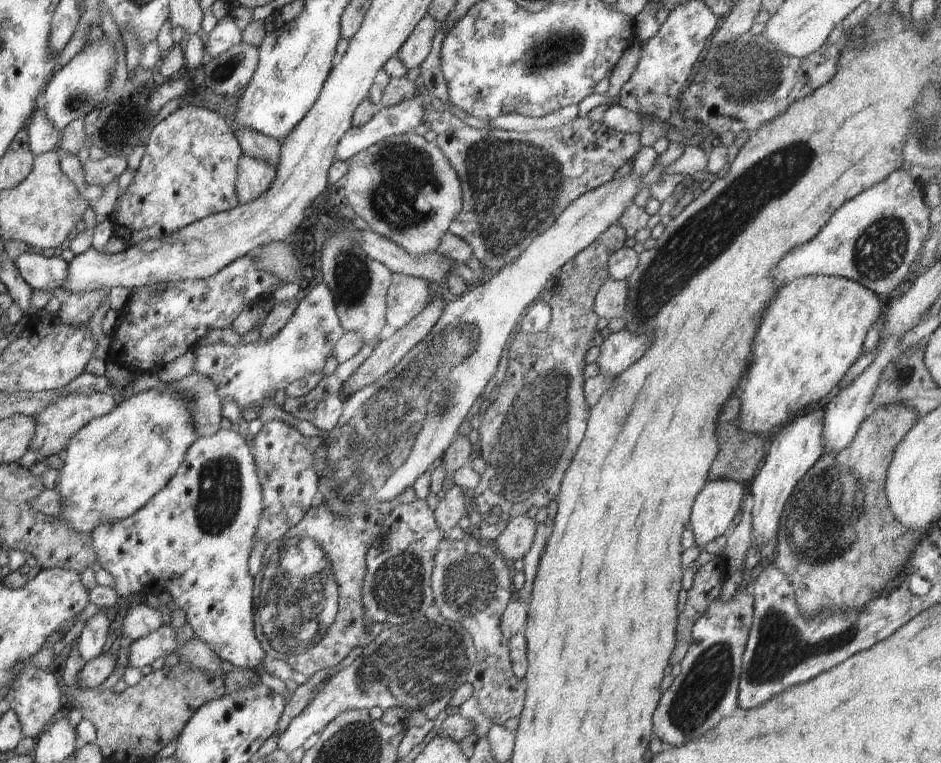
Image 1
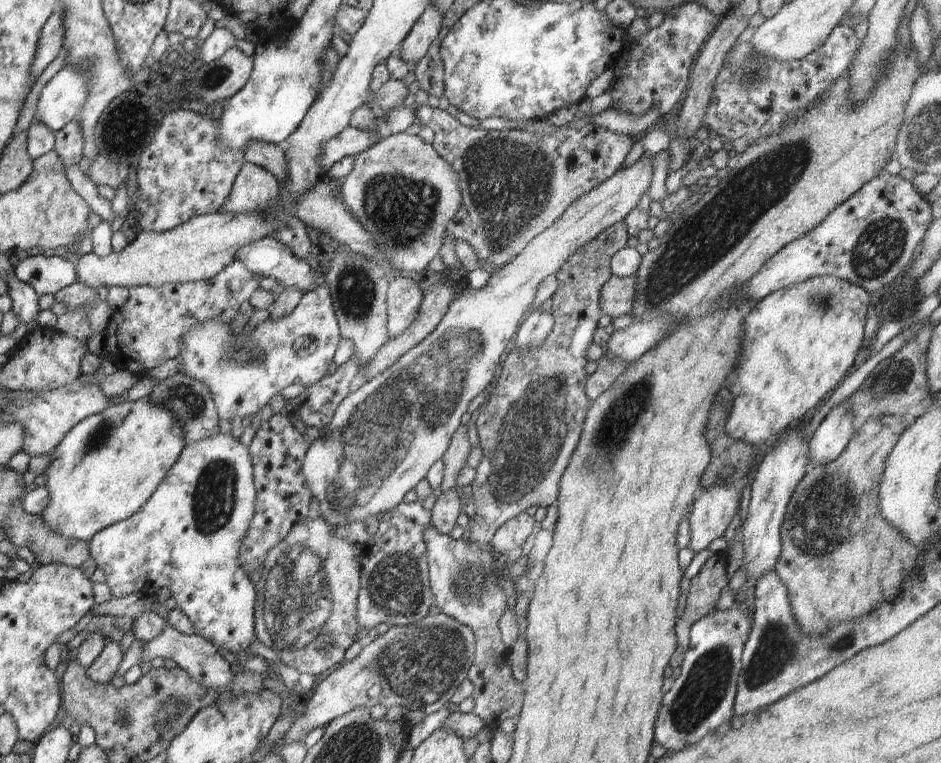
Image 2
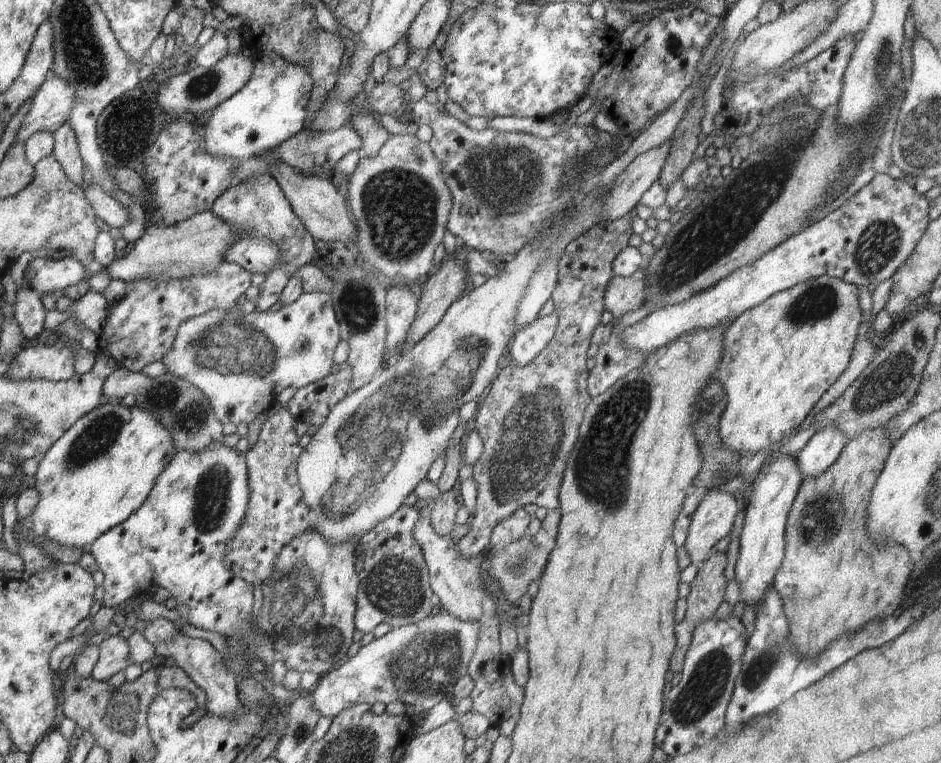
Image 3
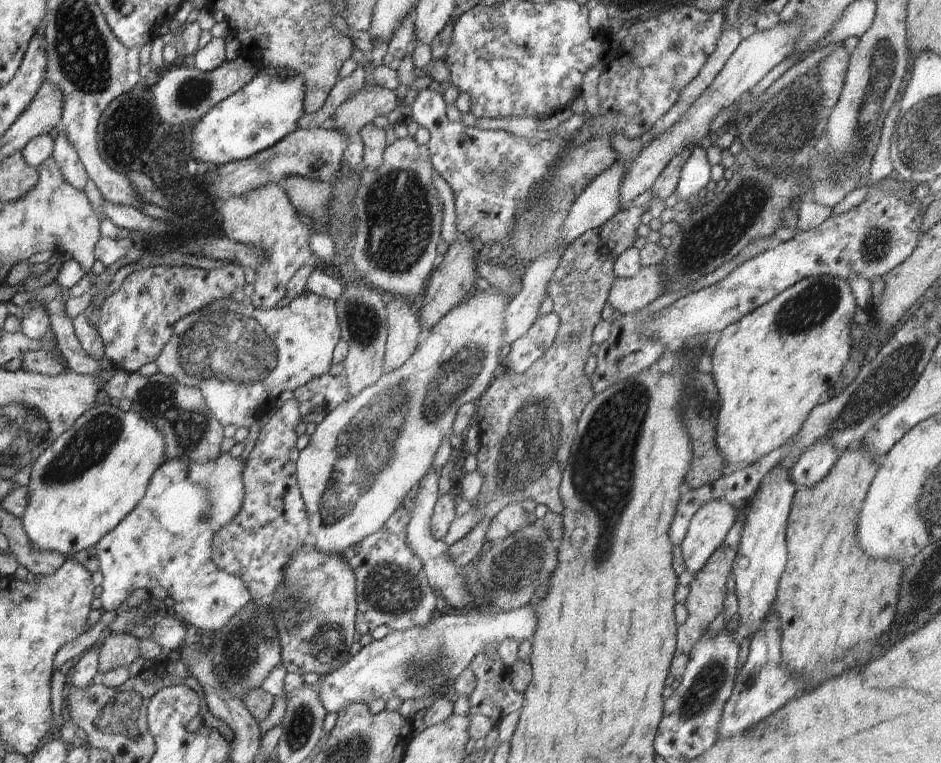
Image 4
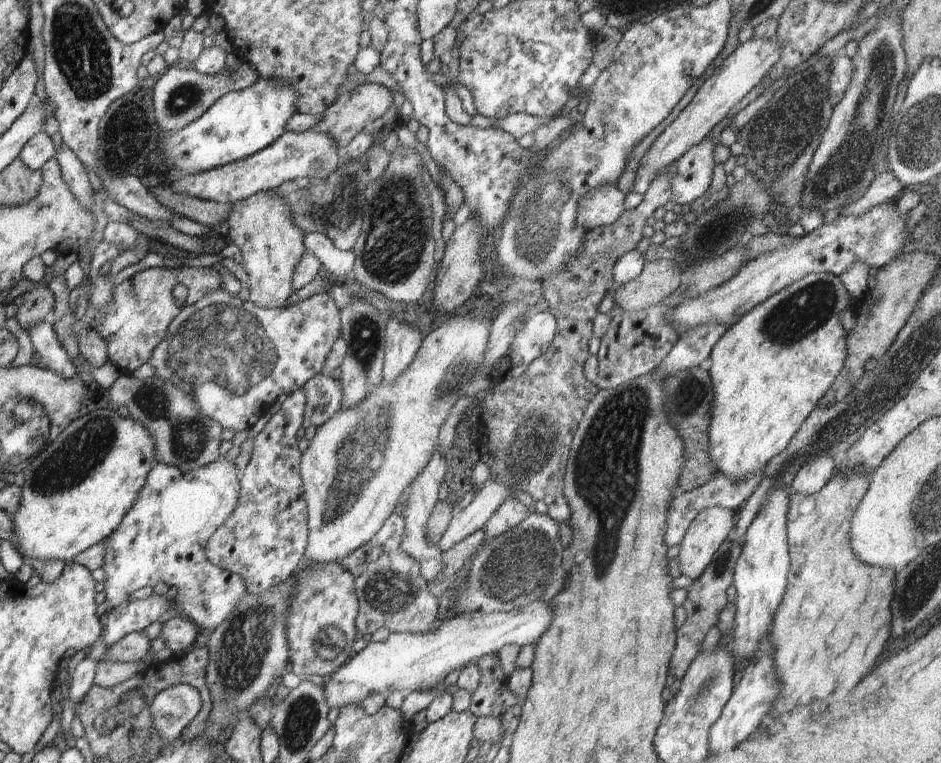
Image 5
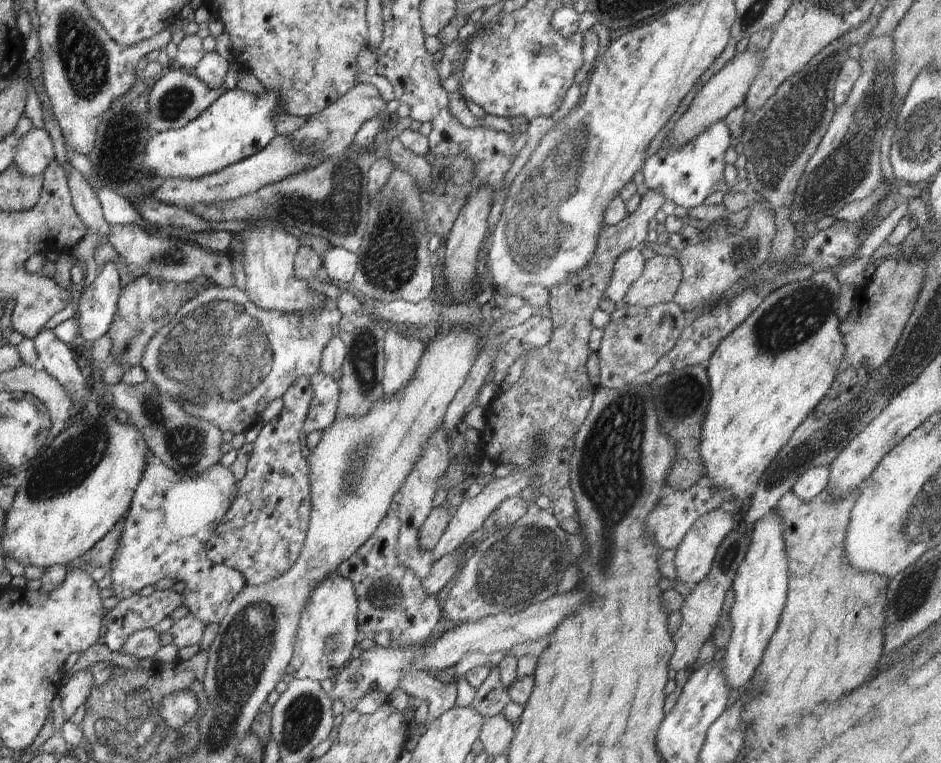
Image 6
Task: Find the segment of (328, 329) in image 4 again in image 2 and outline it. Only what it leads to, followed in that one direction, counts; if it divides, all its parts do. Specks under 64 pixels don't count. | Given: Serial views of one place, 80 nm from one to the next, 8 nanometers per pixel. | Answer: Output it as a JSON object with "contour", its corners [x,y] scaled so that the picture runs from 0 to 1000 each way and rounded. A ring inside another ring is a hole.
{"contour":[[[341,371],[322,385],[317,401],[313,401],[308,412],[301,414],[293,423],[285,417],[285,421],[275,426],[268,438],[259,433],[254,439],[249,438],[244,426],[233,423],[230,418],[218,419],[194,440],[194,459],[187,471],[193,476],[193,490],[207,495],[221,507],[235,550],[249,553],[245,548],[251,545],[251,556],[254,556],[260,545],[268,545],[285,532],[287,522],[295,514],[299,515],[304,506],[327,506],[346,493],[362,442],[350,379],[346,372]]]}

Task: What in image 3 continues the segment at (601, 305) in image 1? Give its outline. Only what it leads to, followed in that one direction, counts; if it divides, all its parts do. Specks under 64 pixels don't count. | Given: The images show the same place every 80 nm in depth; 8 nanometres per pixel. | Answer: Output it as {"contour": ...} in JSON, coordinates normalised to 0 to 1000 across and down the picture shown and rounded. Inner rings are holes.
{"contour":[[[684,349],[672,362],[658,363],[652,360],[645,372],[641,400],[650,412],[652,421],[665,409],[682,404],[685,398],[685,354]]]}

